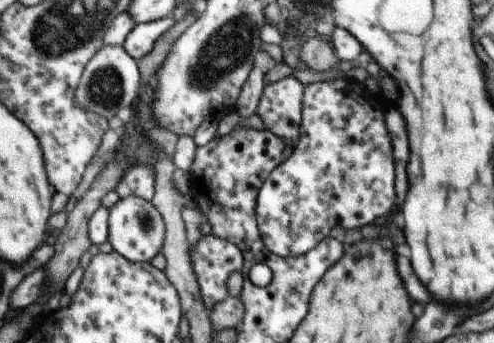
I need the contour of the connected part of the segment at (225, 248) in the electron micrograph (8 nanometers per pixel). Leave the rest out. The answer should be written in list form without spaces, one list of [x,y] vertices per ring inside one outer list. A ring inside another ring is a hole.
[[[213,234],[201,236],[191,246],[191,263],[202,294],[202,302],[211,311],[227,295],[227,277],[239,271],[244,264],[244,255],[233,243],[219,239]]]

